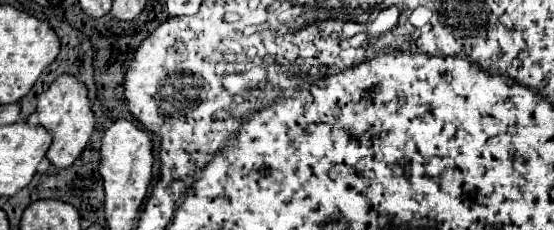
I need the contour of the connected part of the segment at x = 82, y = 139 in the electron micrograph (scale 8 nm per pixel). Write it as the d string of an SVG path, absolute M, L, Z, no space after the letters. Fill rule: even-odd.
M60 75L54 79L54 83L38 97L38 121L52 133L52 145L46 153L46 157L52 161L56 167L68 167L72 165L84 147L88 145L90 135L94 133L96 127L96 115L92 111L90 99L88 99L88 89L82 81L78 81L74 75Z

